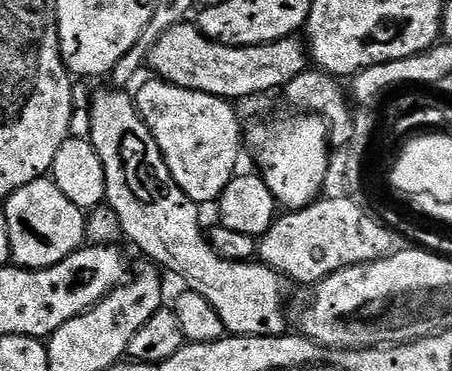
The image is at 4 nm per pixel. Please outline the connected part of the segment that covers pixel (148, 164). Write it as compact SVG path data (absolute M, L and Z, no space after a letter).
M119 88L99 90L91 102L91 134L89 140L101 156L101 164L105 168L105 184L107 185L106 205L117 214L123 229L123 238L131 241L141 253L156 262L156 267L164 266L171 274L176 274L186 289L197 292L217 308L217 316L221 316L224 331L231 336L277 336L288 329L287 314L283 305L287 302L285 279L271 266L265 266L258 260L234 262L222 258L211 245L210 237L203 232L203 222L199 219L200 203L191 199L173 180L169 172L169 164L165 164L165 156L153 140L153 132L145 124L135 107L134 97Z

